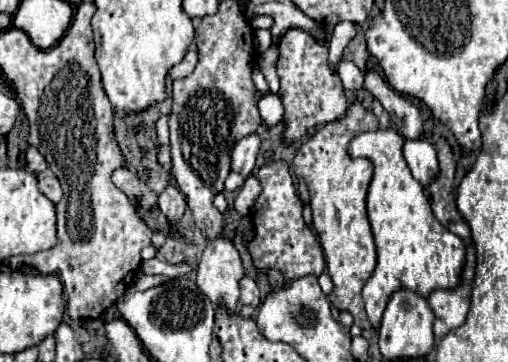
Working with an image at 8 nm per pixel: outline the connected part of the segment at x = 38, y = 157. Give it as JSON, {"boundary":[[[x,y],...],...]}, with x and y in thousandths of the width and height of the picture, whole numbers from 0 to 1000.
{"boundary":[[[67,403],[55,409],[55,420],[51,420],[51,442],[55,442],[55,470],[67,475],[67,481],[91,470],[91,459],[94,459],[91,442],[87,442],[87,431],[83,431]]]}

